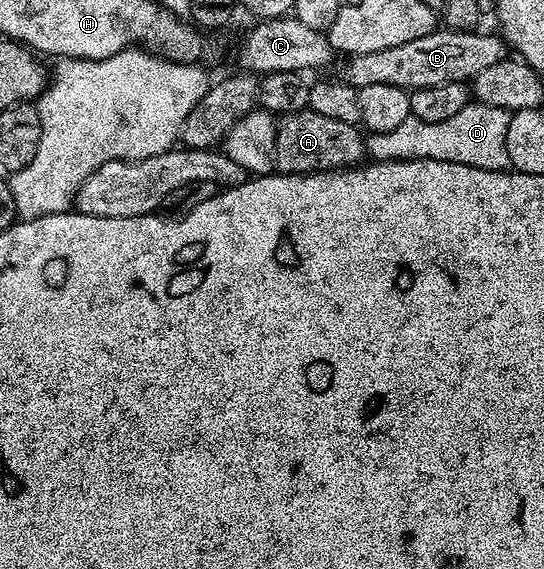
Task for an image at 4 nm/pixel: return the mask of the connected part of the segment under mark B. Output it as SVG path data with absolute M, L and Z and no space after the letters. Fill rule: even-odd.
M439 27L434 33L409 39L409 43L385 47L385 51L353 53L342 58L337 77L358 90L373 87L373 83L385 83L408 91L458 81L471 83L481 71L493 67L493 63L501 63L509 53L507 42L498 32L479 32Z

